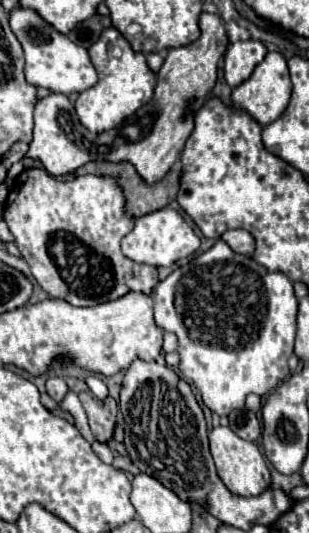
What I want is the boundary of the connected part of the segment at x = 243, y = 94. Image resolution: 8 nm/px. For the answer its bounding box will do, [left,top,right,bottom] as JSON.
[230,52,292,126]

